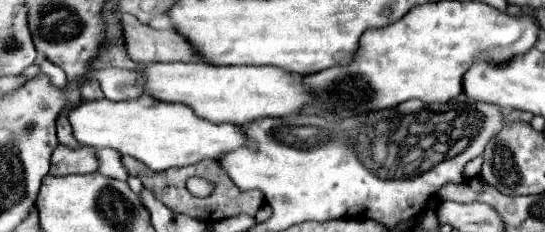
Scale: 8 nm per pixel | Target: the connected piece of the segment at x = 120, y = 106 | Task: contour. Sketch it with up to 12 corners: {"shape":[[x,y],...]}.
{"shape":[[152,96],[68,110],[78,144],[154,172],[246,144]]}

